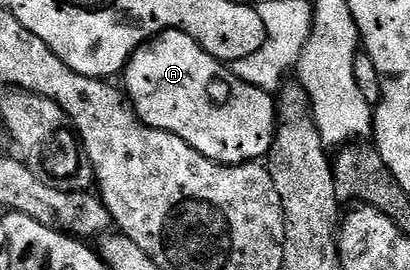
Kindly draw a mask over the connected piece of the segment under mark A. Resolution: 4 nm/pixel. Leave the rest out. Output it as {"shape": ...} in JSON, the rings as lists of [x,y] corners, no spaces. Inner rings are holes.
{"shape":[[[165,30],[137,49],[123,71],[123,89],[137,117],[156,130],[179,136],[200,154],[223,166],[257,162],[268,155],[277,133],[278,103],[274,95],[239,80],[226,63],[212,58],[205,49],[183,30]]]}

